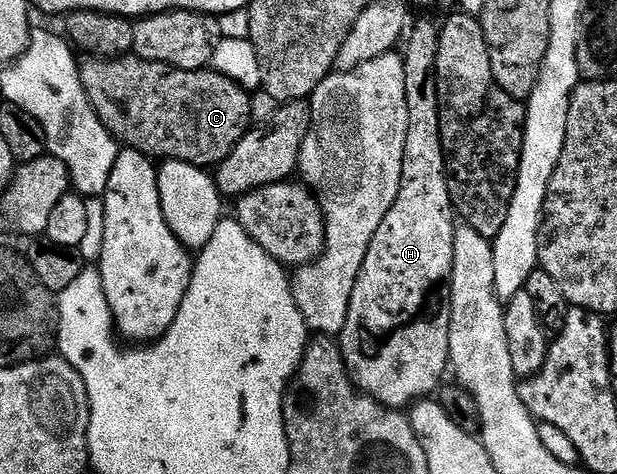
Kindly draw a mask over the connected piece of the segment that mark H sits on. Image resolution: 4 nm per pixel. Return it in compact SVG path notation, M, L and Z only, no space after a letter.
M419 21L410 26L405 37L407 50L402 50L403 66L405 67L405 99L409 119L407 120L407 134L405 135L405 155L403 156L403 170L401 171L401 187L397 191L397 199L393 207L389 207L389 215L381 219L381 227L377 227L377 235L373 235L373 243L369 243L369 251L365 251L365 263L361 263L361 271L357 275L357 283L353 283L353 295L349 299L349 315L345 319L345 327L341 334L341 348L343 361L347 364L347 374L355 388L369 395L377 403L387 409L406 410L415 404L430 398L444 384L449 373L449 319L451 318L451 276L453 275L453 239L457 228L457 214L451 203L451 192L447 182L447 158L443 156L443 140L439 130L439 92L437 91L437 47L439 46L438 24L431 21Z

